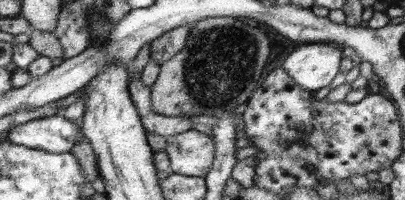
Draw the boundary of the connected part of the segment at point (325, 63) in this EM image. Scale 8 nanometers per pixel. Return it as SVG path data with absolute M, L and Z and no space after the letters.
M310 43L295 49L283 63L295 83L313 93L328 87L341 72L343 49L331 43Z

